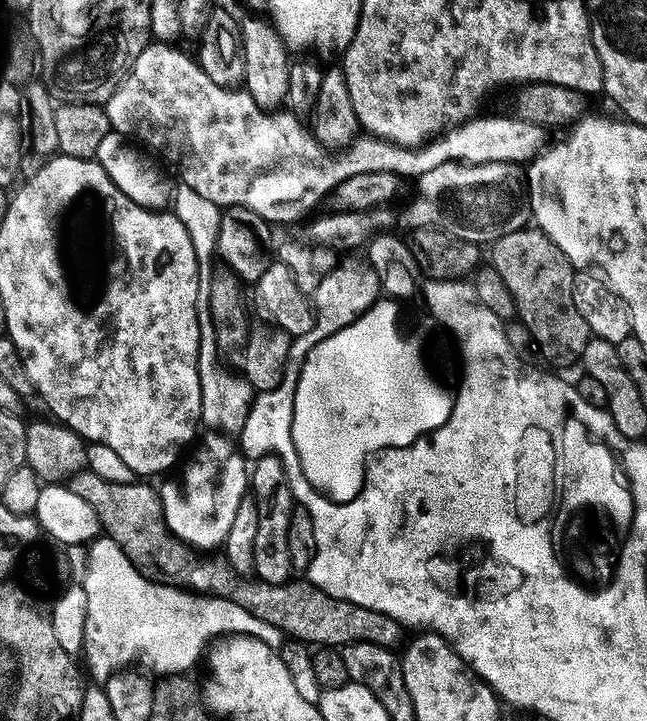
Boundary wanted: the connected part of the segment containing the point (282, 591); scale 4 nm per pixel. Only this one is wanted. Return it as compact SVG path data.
M81 470L75 472L66 485L94 508L103 535L113 539L121 547L122 553L130 558L133 566L151 581L238 602L238 606L250 610L254 618L274 626L285 637L293 636L296 640L305 640L308 644L316 644L315 646L374 642L383 648L395 649L401 643L401 624L386 614L366 612L362 608L353 608L347 602L331 600L307 582L266 584L260 578L241 579L232 573L224 558L199 560L196 557L199 555L193 549L181 546L170 534L164 525L161 493L148 484L151 483L106 482L98 478L98 474Z

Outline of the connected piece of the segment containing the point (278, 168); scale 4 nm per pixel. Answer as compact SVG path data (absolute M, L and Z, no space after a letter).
M152 42L146 50L142 50L142 54L138 54L138 62L134 62L134 66L128 71L128 77L120 83L118 90L114 90L114 94L108 100L106 111L108 120L112 124L112 131L120 132L121 135L127 138L132 138L136 135L141 145L145 149L153 148L157 152L157 157L165 156L170 163L176 164L176 168L180 171L180 184L183 187L197 191L204 198L208 198L210 202L219 205L221 209L227 210L229 208L244 208L247 212L254 213L261 221L269 220L272 224L292 224L295 220L303 221L304 215L307 212L315 213L320 203L323 202L324 196L331 197L335 193L336 187L342 182L346 182L346 178L354 178L356 174L374 174L375 172L392 172L395 176L401 178L418 178L422 174L426 174L426 170L435 170L443 164L485 164L486 162L506 162L507 164L523 165L525 162L531 161L533 156L540 155L542 149L545 147L546 136L545 129L534 122L526 122L520 120L514 114L508 116L483 116L477 115L471 120L466 120L457 123L455 126L447 129L443 134L431 139L426 144L419 146L411 146L412 148L404 148L403 143L392 144L387 138L381 138L376 134L360 134L347 146L339 150L329 150L323 144L316 140L311 131L307 127L300 125L301 117L293 114L287 110L269 110L260 108L258 102L254 102L254 98L247 90L241 90L239 87L223 88L214 82L210 82L210 78L206 78L206 74L201 70L199 63L195 59L192 60L184 52L179 52L178 49L172 48L171 43L168 42Z

